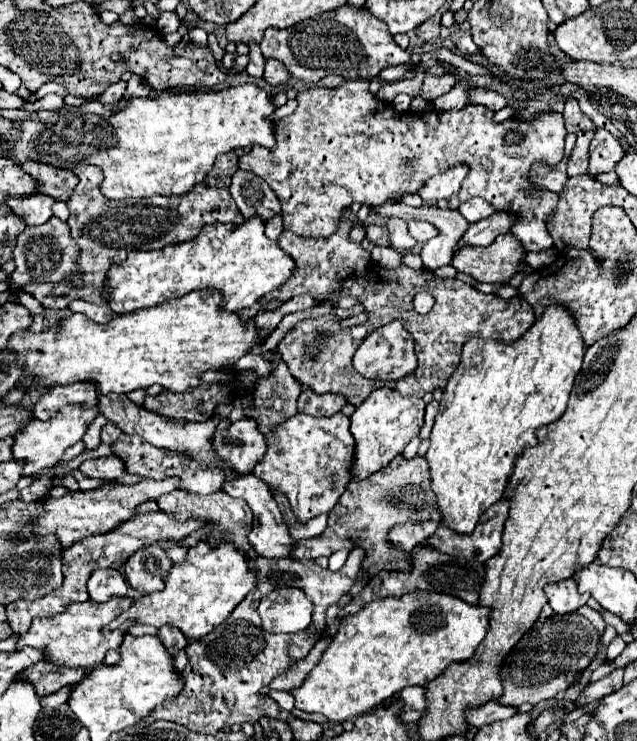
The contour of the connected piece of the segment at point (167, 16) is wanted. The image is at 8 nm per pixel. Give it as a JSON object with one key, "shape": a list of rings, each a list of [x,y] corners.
{"shape":[[[175,11],[162,12],[162,14],[158,16],[158,24],[156,24],[156,26],[158,26],[160,34],[170,34],[170,32],[176,32],[176,30],[178,30],[180,20],[178,20]]]}

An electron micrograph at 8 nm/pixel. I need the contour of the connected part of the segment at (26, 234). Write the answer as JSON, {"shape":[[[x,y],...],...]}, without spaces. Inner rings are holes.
{"shape":[[[50,218],[42,226],[26,226],[26,230],[18,236],[16,250],[14,250],[14,262],[16,270],[10,276],[10,288],[6,290],[6,296],[14,296],[18,288],[22,288],[28,282],[58,282],[70,274],[76,274],[76,262],[78,258],[78,246],[70,236],[70,228],[66,222],[58,218]]]}

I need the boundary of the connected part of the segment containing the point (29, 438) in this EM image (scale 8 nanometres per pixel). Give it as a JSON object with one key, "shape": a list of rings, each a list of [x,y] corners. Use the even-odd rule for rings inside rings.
{"shape":[[[68,404],[68,406],[62,406],[58,416],[48,420],[48,422],[42,422],[42,420],[30,422],[18,436],[14,436],[14,446],[12,446],[14,458],[16,460],[26,460],[24,476],[30,476],[34,472],[38,474],[42,468],[56,466],[56,462],[60,462],[66,448],[70,448],[70,446],[74,446],[74,444],[78,444],[82,440],[88,426],[94,422],[94,418],[98,414],[100,414],[98,406],[88,408],[84,404]]]}

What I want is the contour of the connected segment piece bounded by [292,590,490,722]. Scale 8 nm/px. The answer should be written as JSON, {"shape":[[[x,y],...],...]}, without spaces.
{"shape":[[[434,590],[408,592],[400,598],[378,598],[358,614],[342,618],[318,666],[298,690],[292,690],[296,708],[320,712],[330,722],[364,716],[406,686],[424,686],[448,664],[470,658],[484,640],[488,622],[488,606],[472,606],[456,596]]]}

